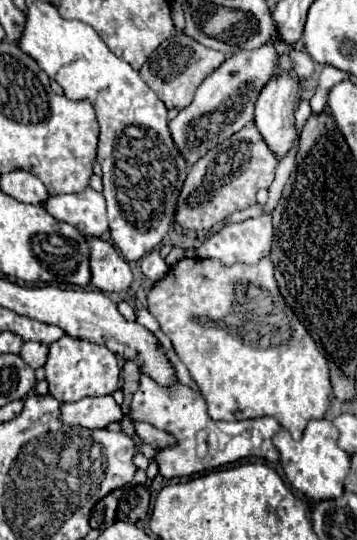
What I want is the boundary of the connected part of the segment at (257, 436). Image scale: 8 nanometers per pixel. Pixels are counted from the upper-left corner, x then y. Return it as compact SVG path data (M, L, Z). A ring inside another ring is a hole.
M142 374L140 388L130 404L130 416L134 420L156 426L158 430L174 434L174 438L178 440L174 448L156 452L156 462L164 478L192 476L204 470L212 470L212 466L218 468L238 458L246 458L248 454L266 458L268 462L276 462L280 458L280 452L272 444L272 436L282 428L276 418L264 416L242 422L214 422L208 416L204 398L180 382L172 388L160 388L150 376Z

